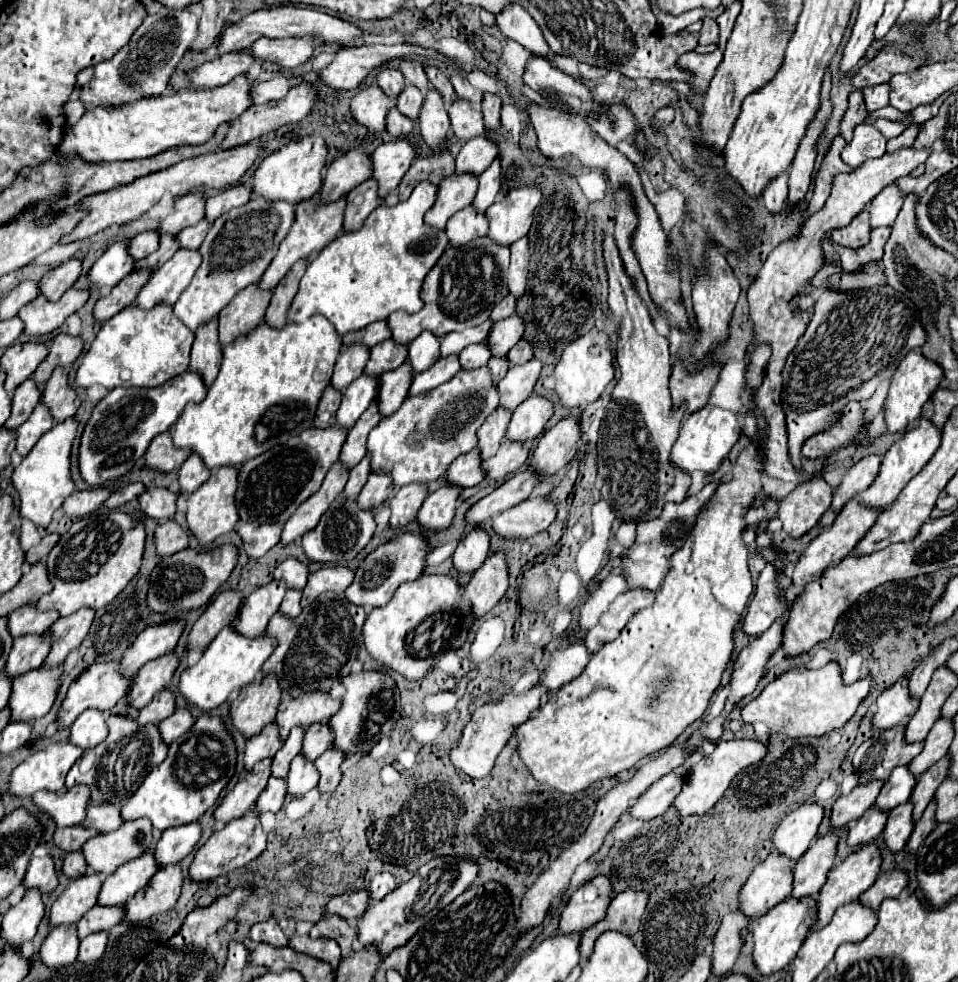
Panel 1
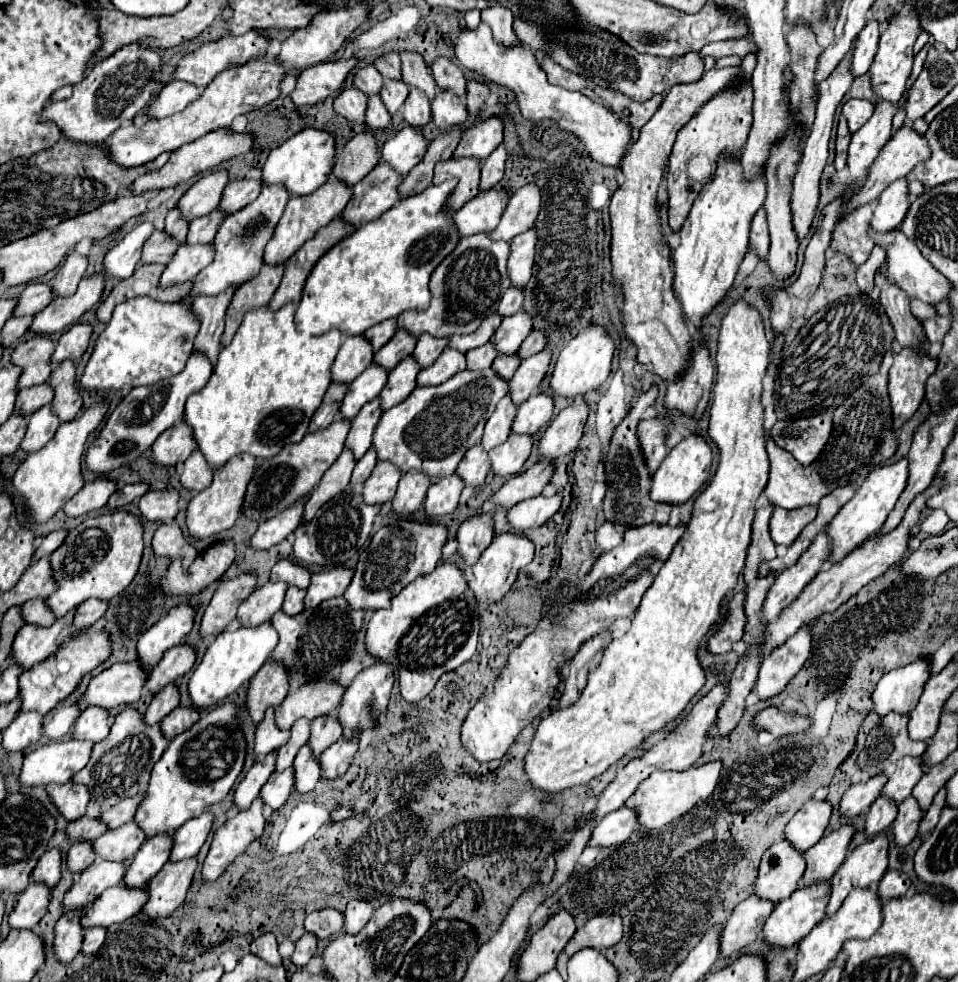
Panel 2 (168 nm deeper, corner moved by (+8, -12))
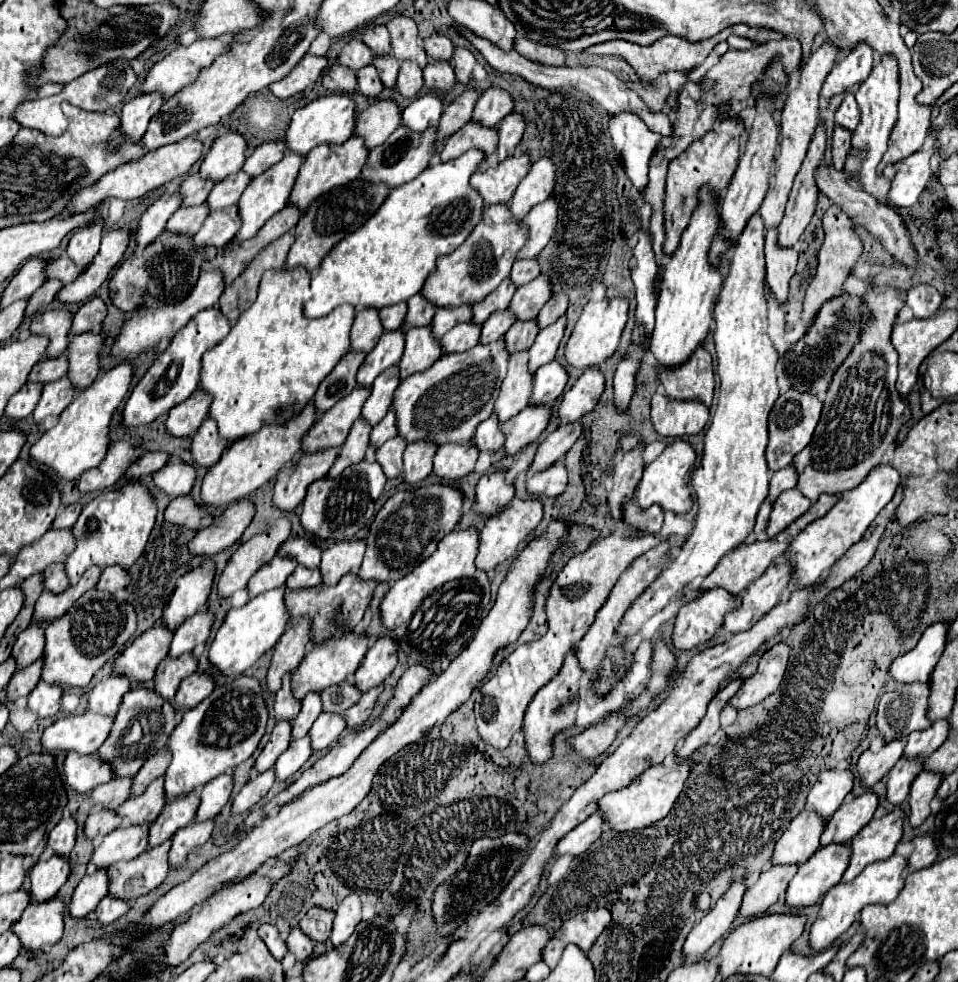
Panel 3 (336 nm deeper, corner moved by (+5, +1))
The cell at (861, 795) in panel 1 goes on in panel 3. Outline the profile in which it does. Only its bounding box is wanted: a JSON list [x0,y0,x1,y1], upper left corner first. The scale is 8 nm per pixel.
[857,739,905,789]

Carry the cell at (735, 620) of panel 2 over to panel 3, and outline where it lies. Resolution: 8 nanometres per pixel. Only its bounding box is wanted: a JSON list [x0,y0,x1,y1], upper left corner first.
[673,587,739,649]

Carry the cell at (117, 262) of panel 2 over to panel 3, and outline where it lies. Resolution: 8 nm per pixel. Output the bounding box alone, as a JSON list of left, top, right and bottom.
[137,191,181,247]

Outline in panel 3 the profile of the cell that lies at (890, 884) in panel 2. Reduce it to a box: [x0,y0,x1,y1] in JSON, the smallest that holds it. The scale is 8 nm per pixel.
[909,835,937,869]

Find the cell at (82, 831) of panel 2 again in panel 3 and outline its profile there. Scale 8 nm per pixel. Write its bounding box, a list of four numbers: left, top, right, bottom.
[91,777,133,809]

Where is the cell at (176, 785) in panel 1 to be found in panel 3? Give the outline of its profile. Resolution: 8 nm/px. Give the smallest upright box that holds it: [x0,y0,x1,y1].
[165,675,269,801]

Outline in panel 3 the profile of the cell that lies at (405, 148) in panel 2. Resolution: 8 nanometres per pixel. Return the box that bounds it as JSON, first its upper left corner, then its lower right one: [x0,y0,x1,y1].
[403,91,443,131]

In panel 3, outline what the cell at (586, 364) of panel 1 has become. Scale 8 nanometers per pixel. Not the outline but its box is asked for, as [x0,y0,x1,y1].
[565,297,629,369]

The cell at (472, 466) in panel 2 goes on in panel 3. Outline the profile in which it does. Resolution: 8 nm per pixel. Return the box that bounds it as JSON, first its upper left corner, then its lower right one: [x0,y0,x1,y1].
[473,413,505,451]

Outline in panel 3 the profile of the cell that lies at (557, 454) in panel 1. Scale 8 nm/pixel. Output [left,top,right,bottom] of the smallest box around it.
[559,367,605,423]

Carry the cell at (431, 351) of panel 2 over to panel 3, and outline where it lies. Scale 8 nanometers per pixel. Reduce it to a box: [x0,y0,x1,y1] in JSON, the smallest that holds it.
[431,307,473,339]

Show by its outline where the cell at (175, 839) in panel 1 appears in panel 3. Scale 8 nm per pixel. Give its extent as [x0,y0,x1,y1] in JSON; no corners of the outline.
[197,773,233,821]

